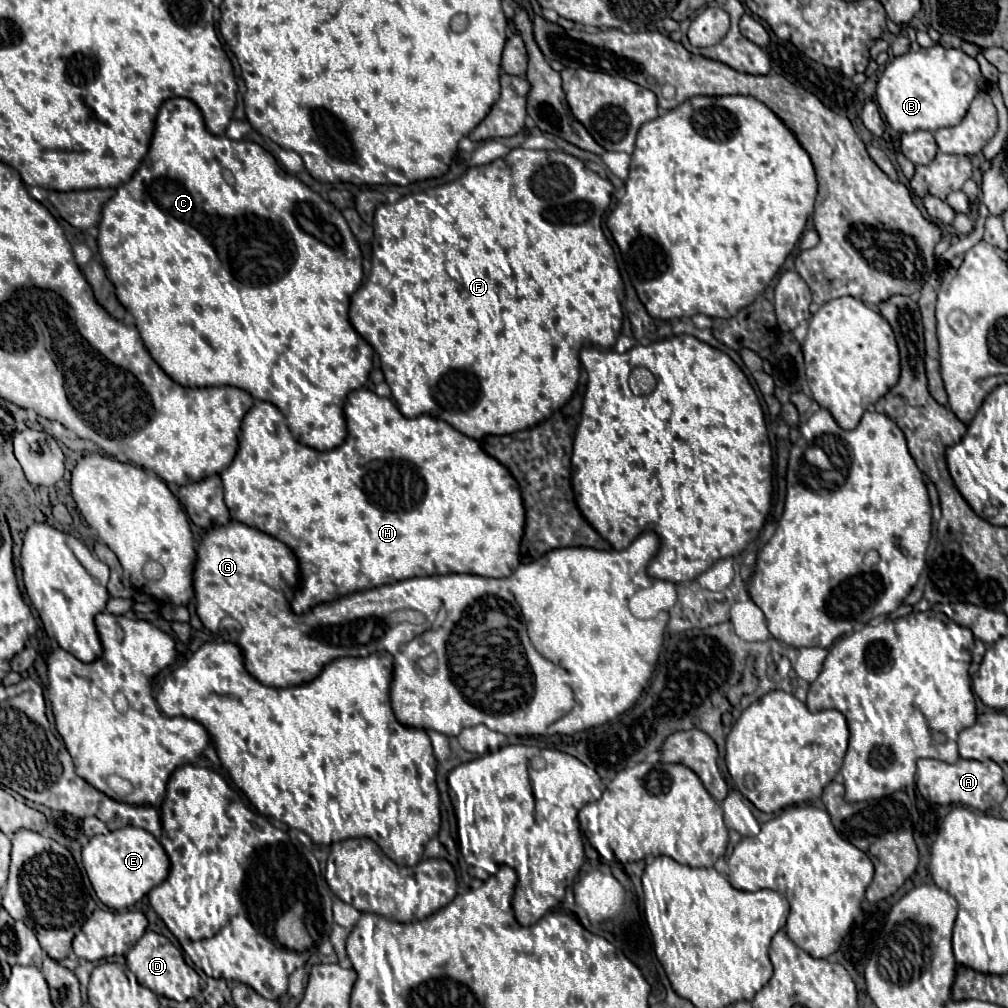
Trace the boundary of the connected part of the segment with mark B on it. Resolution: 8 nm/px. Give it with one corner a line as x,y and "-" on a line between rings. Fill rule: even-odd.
940,43
928,47
928,49
920,49
920,51
908,51
900,57
894,57
894,61
890,61
878,81
878,89
876,89
876,97
878,97
878,105
882,115
886,117
888,125
896,131
896,133
912,133
918,129
924,131
936,131
940,127
954,127
956,123
960,123
972,103
972,99
976,97
976,93
986,91
988,81
984,79
984,75
980,73
978,61
970,55
966,55
962,49
946,49

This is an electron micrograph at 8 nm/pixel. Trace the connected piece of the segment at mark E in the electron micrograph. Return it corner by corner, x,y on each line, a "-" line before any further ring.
122,827
122,829
116,829
116,831
110,831
106,835
96,835
90,839
90,843
82,849
82,863
84,863
84,869
88,873
88,879
98,895
98,899
110,907
110,909
126,909
134,903
138,903
152,887
160,885
166,877
168,877
168,871
170,871
170,859
164,851
164,847
156,841
156,837
140,827

